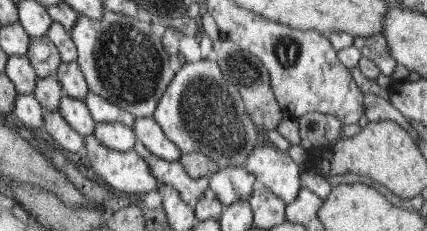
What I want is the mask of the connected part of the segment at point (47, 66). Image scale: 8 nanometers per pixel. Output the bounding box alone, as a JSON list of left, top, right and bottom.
[25,35,61,78]

